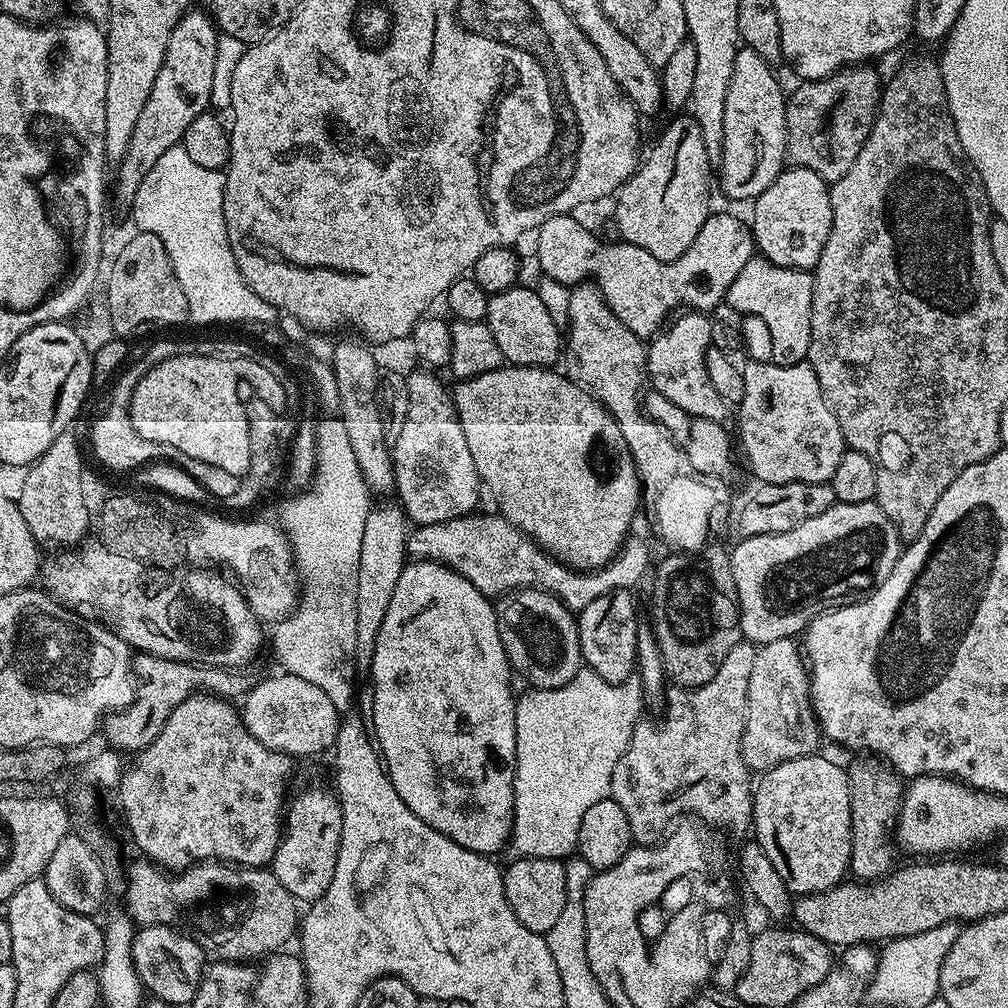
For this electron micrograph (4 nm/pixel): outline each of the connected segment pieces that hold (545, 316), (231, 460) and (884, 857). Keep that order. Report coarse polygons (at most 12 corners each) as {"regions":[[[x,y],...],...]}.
{"regions":[[[531,287],[491,297],[486,323],[509,365],[552,366],[561,325]],[[186,354],[134,386],[130,422],[235,476],[251,464],[247,365]],[[864,758],[847,769],[850,872],[881,880],[897,863],[902,780]]]}

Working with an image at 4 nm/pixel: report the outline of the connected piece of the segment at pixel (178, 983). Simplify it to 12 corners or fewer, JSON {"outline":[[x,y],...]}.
{"outline":[[145,924],[134,970],[149,997],[191,1005],[206,967],[197,940]]}

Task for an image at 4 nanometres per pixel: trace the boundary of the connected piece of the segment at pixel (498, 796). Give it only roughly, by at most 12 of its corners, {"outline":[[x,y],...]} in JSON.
{"outline":[[412,560],[370,728],[398,798],[489,858],[514,818],[493,601]]}

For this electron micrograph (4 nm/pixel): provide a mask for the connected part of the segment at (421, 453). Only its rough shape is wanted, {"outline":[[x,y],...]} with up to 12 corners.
{"outline":[[407,373],[391,445],[413,525],[477,511],[480,475],[449,385]]}

